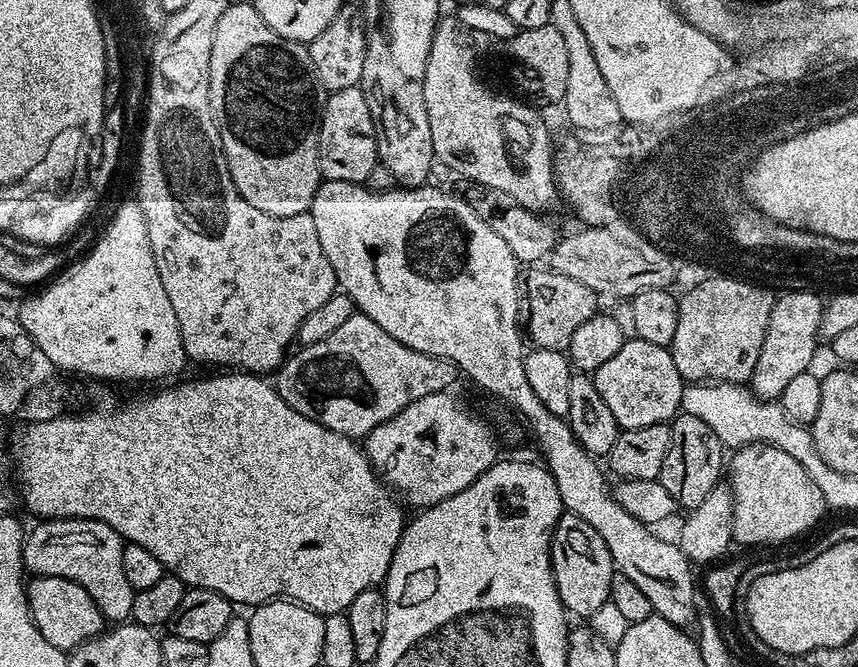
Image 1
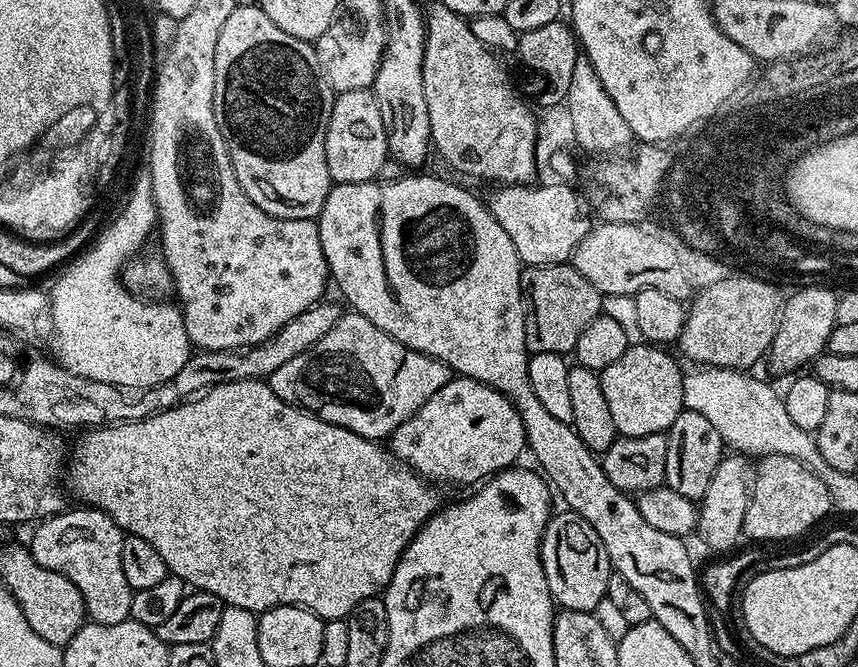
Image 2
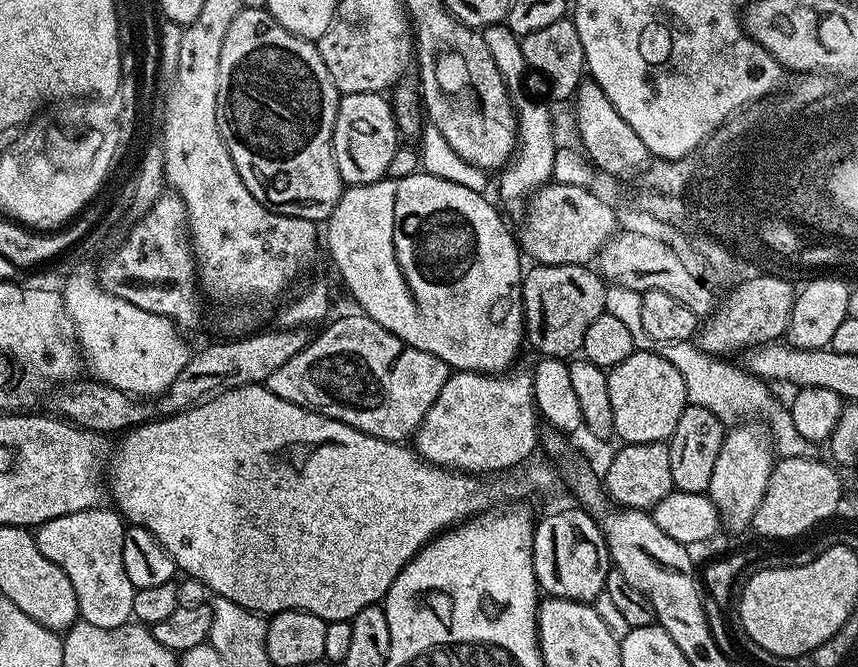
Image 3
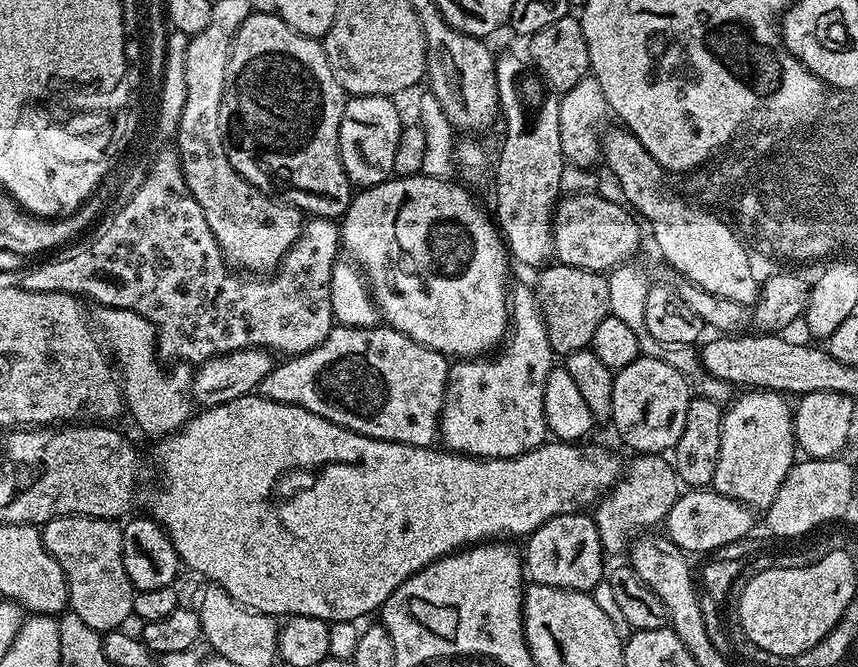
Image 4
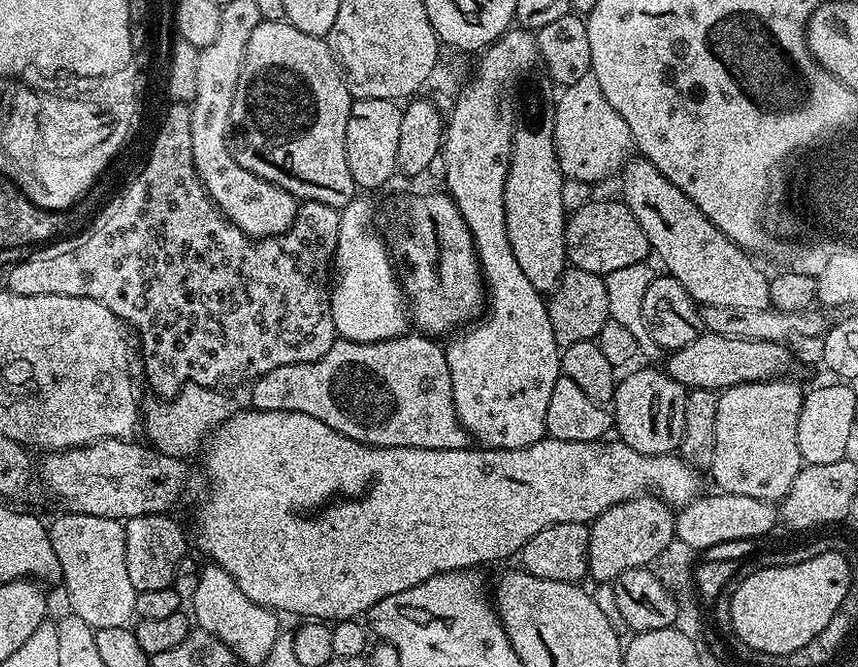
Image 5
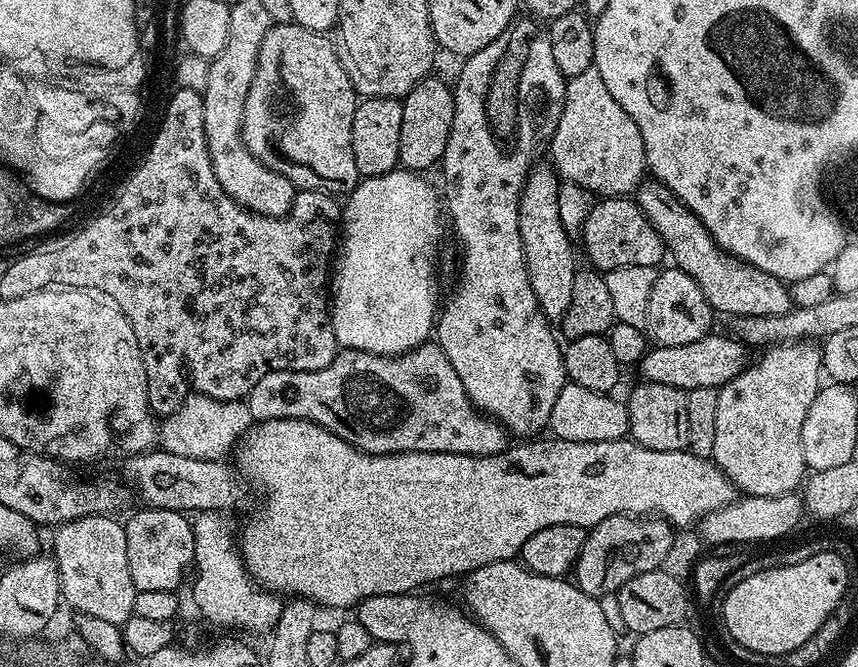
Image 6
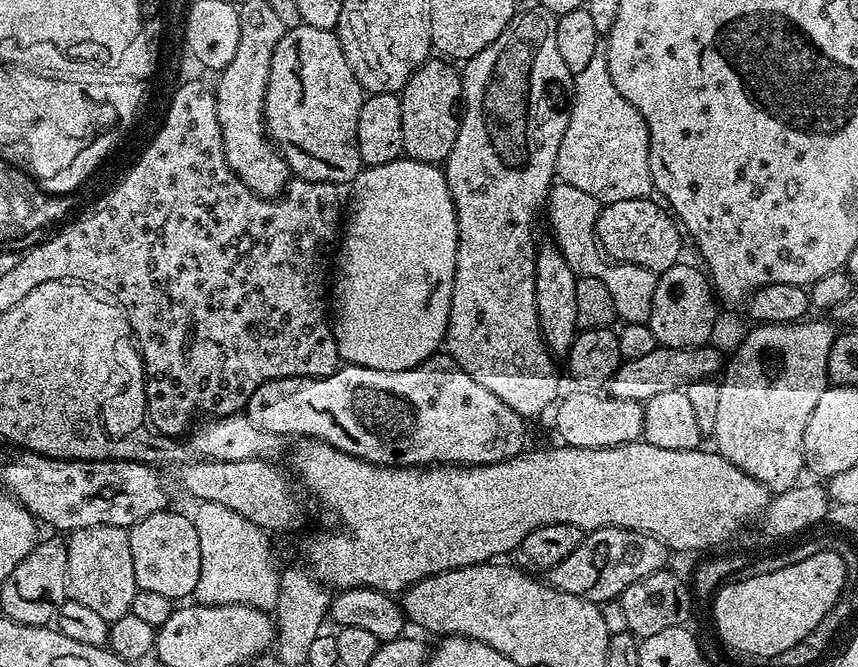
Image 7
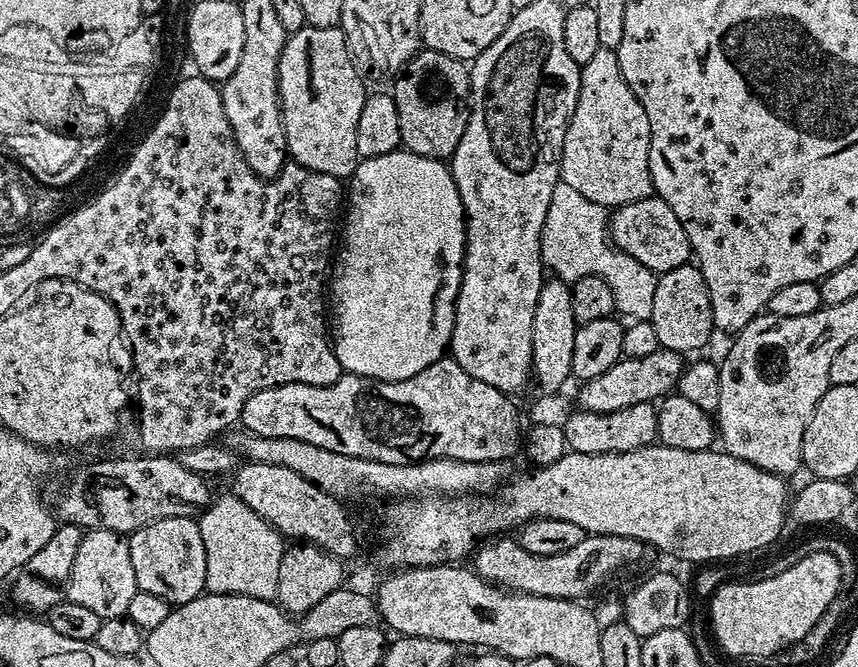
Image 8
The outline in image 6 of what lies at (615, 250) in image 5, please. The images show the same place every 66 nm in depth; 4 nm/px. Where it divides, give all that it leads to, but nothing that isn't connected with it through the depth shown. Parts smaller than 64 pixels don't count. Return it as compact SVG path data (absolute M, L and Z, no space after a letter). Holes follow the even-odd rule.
M632 198L597 199L589 207L588 216L584 219L583 236L584 252L592 263L589 265L601 273L634 266L656 268L666 260L666 249L658 230L650 226L646 214L642 214L642 210Z

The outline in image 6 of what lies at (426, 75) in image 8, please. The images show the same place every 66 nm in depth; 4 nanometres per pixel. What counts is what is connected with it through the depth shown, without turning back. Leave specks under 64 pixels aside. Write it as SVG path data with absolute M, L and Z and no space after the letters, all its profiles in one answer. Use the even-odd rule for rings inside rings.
M425 78L420 80L402 100L402 138L398 142L398 158L400 159L399 167L401 169L427 173L427 168L432 168L441 163L444 159L446 142L450 138L450 126L454 122L454 98L452 97L453 89L448 88L440 80Z

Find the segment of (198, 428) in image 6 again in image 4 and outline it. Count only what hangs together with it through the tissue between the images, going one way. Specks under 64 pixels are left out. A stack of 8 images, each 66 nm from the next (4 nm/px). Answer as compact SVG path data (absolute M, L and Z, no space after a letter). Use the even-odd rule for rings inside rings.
M101 307L99 312L99 331L102 336L104 331L103 339L118 365L118 376L124 390L124 403L127 411L132 411L137 426L146 435L156 436L155 438L166 437L184 427L194 412L194 401L190 395L193 373L189 365L177 363L173 367L176 369L167 376L160 369L162 364L156 354L156 325L142 318L142 314L134 314L130 310Z

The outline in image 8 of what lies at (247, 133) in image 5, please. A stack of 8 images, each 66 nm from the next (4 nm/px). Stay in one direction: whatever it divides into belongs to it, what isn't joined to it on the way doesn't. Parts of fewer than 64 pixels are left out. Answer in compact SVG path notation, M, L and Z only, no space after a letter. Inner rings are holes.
M306 26L289 35L282 50L282 58L278 62L278 90L280 113L288 143L288 156L295 163L306 166L310 170L318 170L322 174L341 178L351 177L356 165L362 159L358 154L356 131L366 95L363 78L365 79L361 69L357 68L356 61L348 52L344 31L338 26L335 28Z

